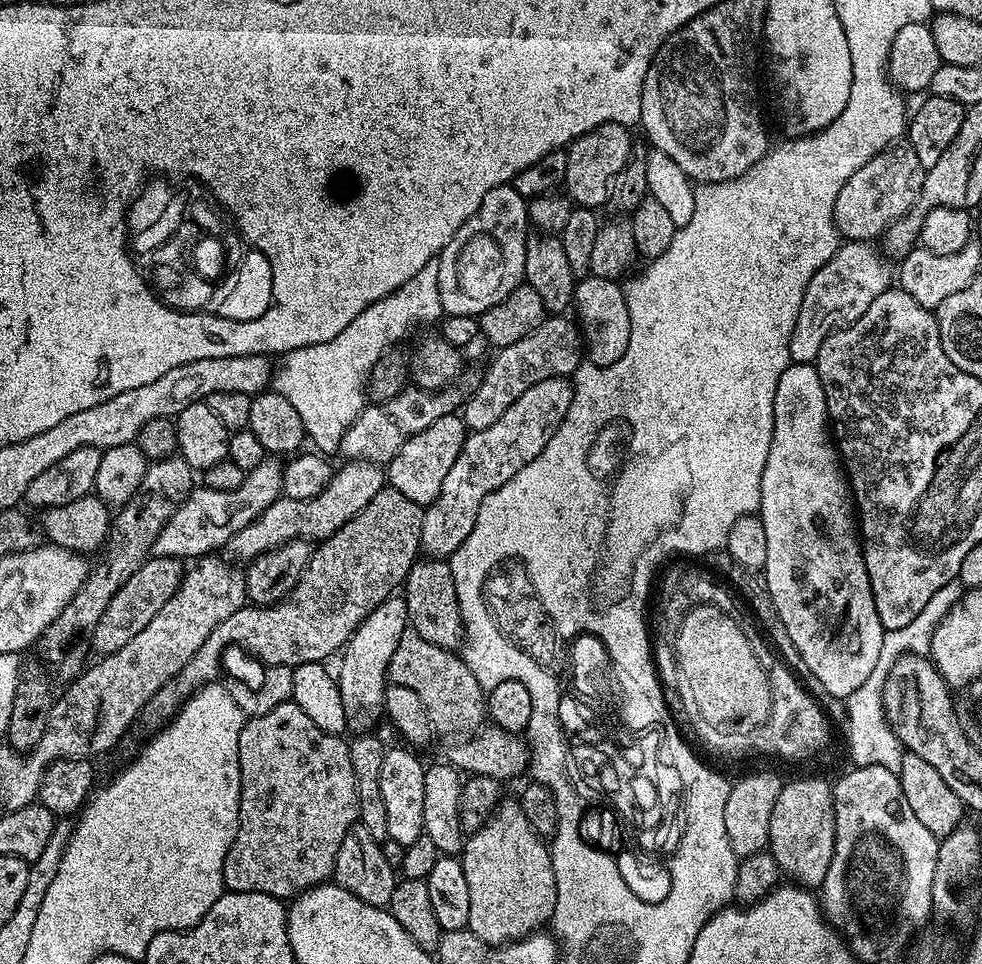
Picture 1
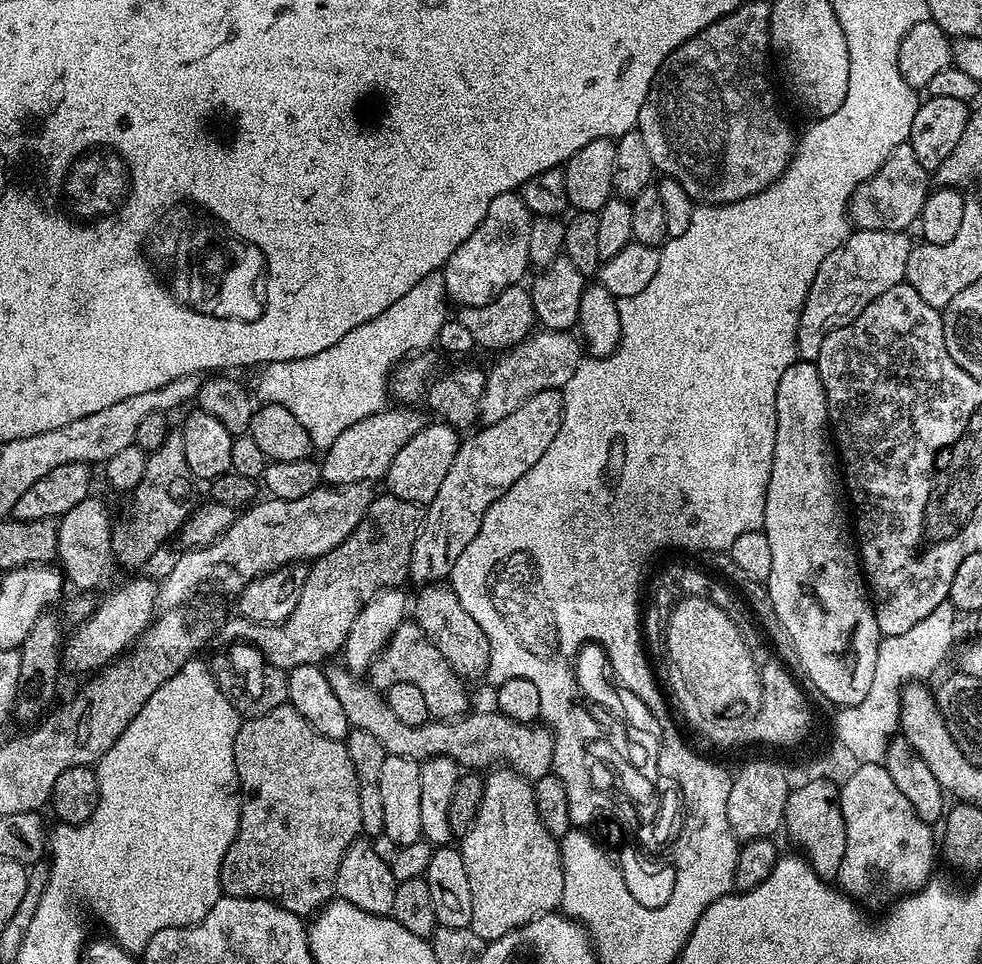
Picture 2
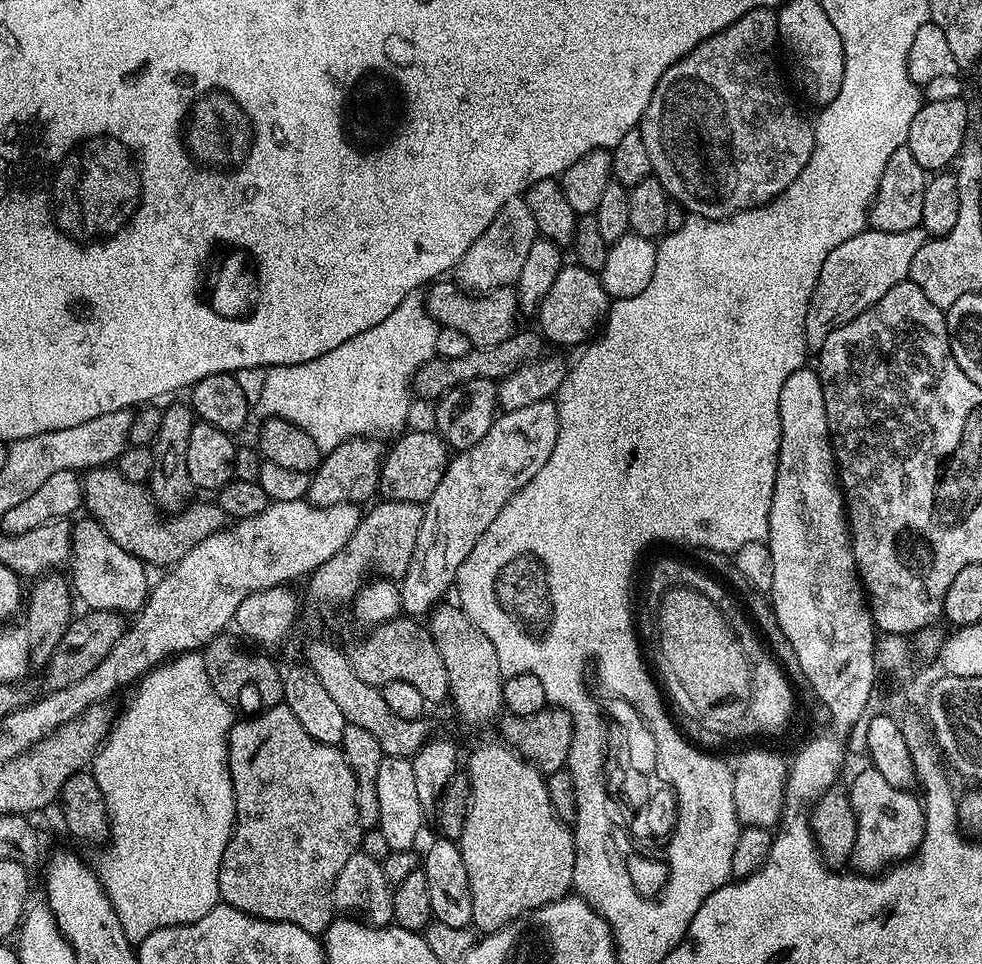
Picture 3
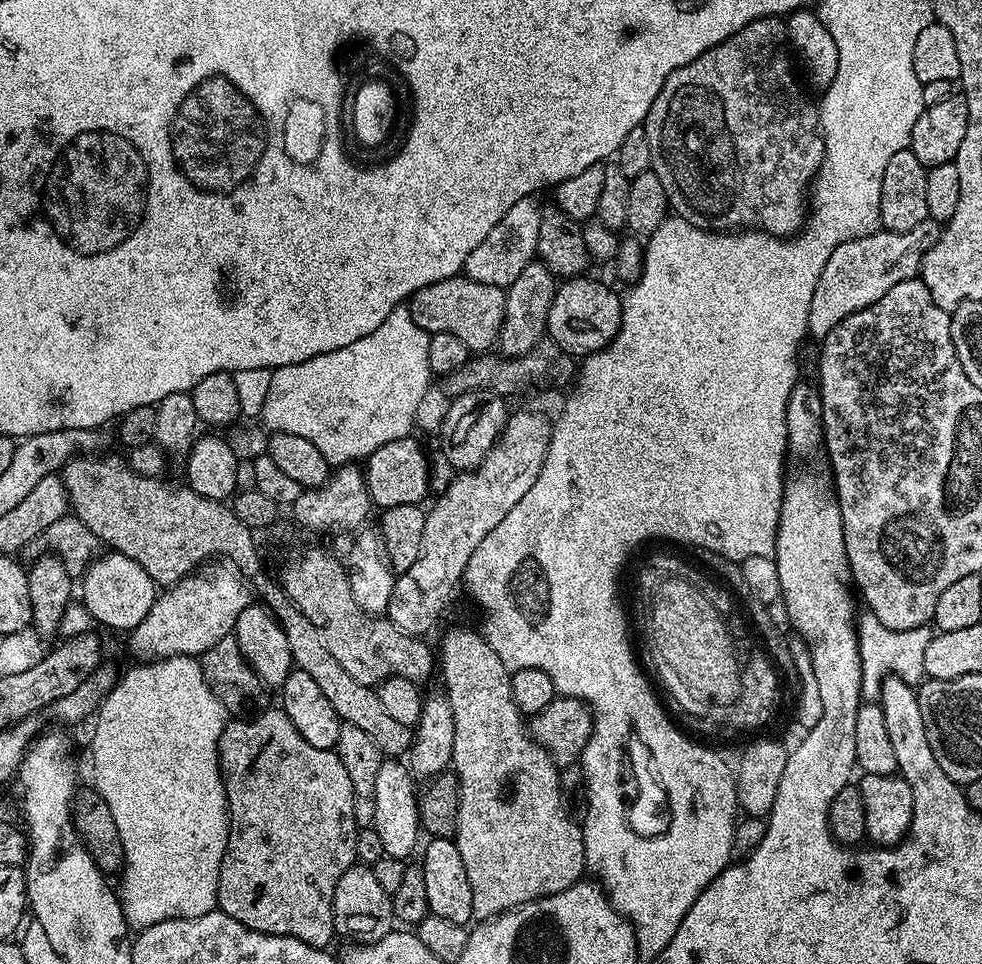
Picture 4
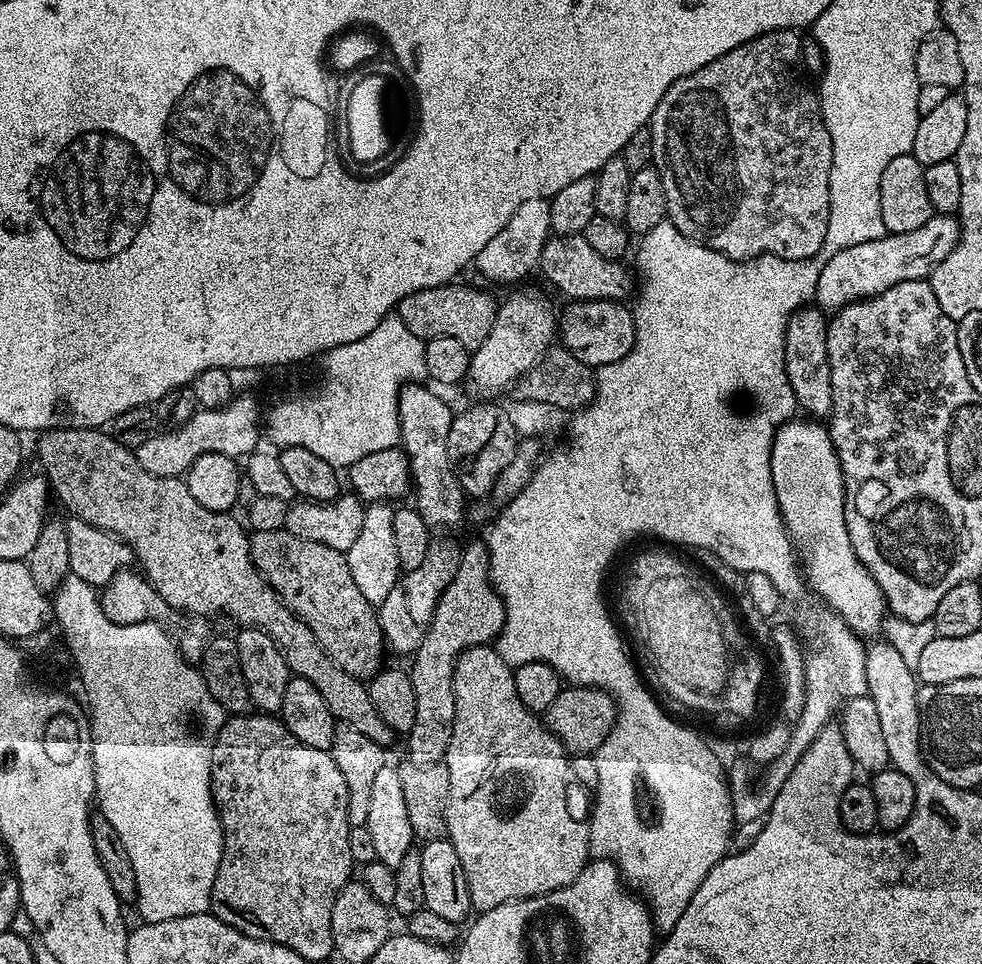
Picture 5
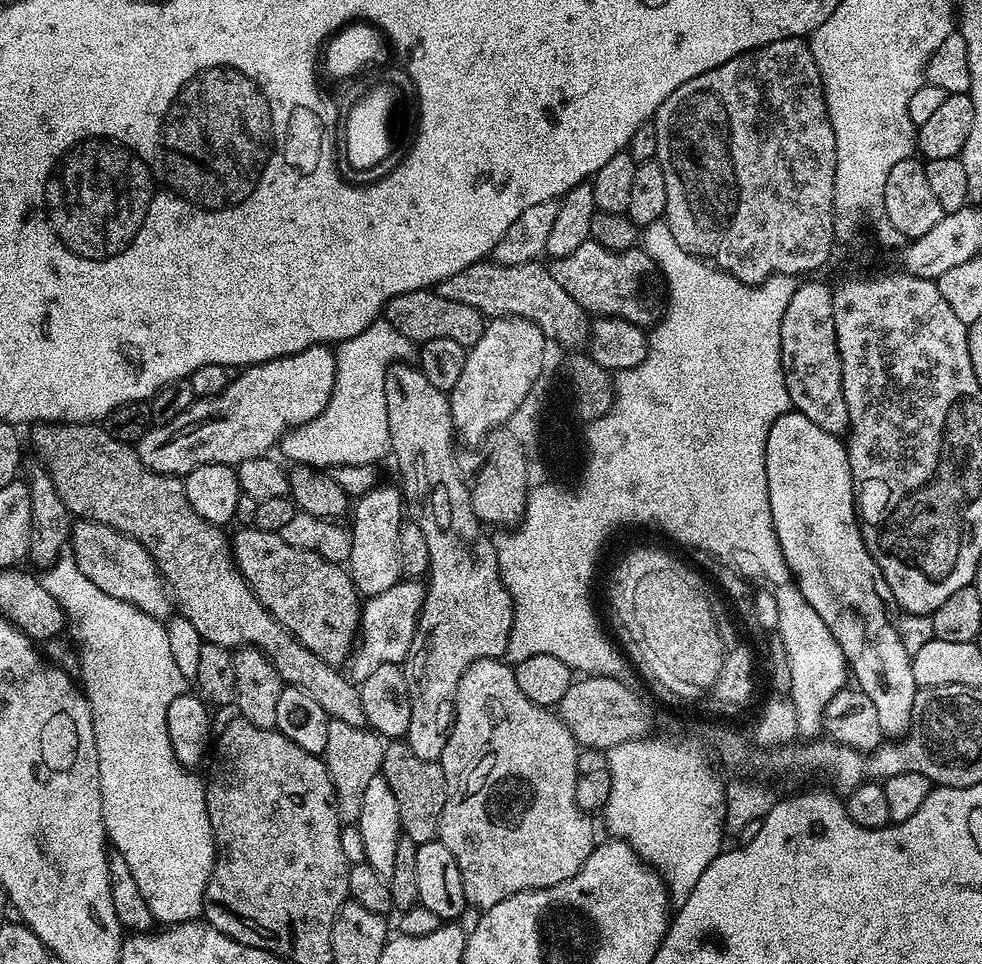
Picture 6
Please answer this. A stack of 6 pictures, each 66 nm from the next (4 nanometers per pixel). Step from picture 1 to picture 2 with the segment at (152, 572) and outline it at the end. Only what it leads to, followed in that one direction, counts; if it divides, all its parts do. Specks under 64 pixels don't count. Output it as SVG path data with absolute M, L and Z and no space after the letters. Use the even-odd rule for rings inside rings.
M154 579L132 580L105 600L101 599L88 619L75 627L76 633L67 637L62 648L63 671L95 674L117 656L123 656L147 633L157 615L159 598L160 585Z

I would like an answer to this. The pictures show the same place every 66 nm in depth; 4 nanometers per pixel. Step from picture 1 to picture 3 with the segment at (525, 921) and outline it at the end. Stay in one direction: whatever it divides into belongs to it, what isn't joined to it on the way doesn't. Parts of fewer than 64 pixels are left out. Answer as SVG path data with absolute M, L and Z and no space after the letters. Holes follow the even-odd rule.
M503 742L480 744L468 756L468 813L459 838L466 878L470 878L471 927L477 933L497 932L530 910L560 900L573 891L572 875L576 857L573 829L562 823L550 802L545 773Z

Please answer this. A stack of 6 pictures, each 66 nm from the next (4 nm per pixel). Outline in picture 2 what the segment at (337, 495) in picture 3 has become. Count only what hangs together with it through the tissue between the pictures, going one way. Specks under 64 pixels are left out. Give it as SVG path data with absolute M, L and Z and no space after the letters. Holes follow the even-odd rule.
M389 406L370 418L362 418L362 422L354 422L350 430L342 430L323 453L324 460L319 461L321 481L328 486L383 481L390 470L390 462L394 462L394 454L398 454L426 423L425 417L420 417L416 411L412 406Z

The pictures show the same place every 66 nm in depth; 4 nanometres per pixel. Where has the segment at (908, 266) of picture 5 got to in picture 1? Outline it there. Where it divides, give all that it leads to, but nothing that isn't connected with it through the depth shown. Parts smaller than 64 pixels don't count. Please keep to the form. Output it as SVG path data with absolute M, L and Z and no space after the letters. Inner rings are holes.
M866 240L841 243L834 258L830 258L830 262L826 262L826 266L810 278L810 286L806 286L802 306L798 310L798 322L794 322L794 334L790 334L792 363L810 364L816 361L818 350L822 350L822 342L826 342L829 334L858 322L858 318L866 314L870 302L893 287L894 268L888 263L889 257L875 243Z

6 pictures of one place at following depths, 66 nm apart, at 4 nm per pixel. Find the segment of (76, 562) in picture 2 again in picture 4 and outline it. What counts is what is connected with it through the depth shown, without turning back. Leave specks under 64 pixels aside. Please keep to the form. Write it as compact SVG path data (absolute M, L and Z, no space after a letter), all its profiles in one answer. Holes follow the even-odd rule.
M108 550L97 555L84 570L78 588L84 591L82 603L89 617L108 628L130 632L136 628L146 614L150 614L150 606L154 606L158 595L158 585L134 562L134 558L126 558L126 554Z

